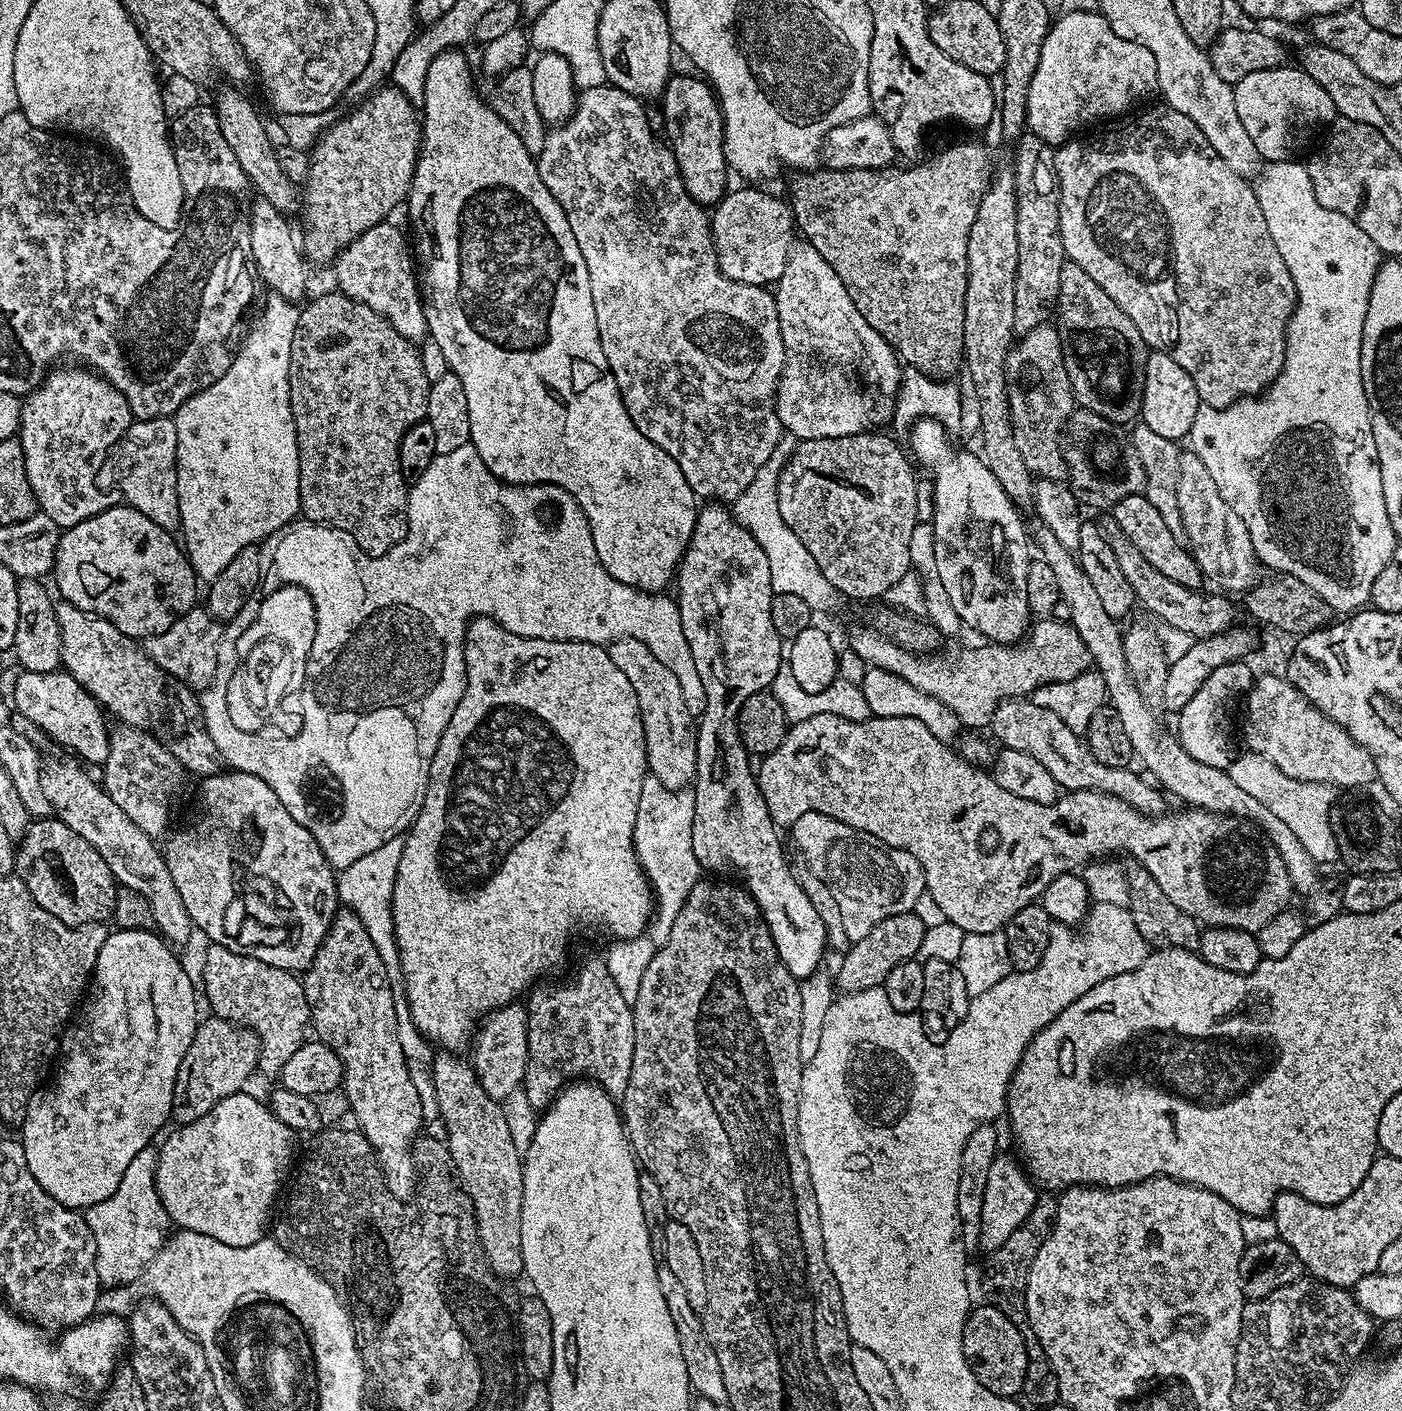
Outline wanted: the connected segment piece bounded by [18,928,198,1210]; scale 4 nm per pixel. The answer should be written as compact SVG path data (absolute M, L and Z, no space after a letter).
M143 928L109 931L106 942L102 942L102 950L98 950L98 962L95 970L92 971L90 981L90 994L83 997L74 1019L65 1027L64 1035L60 1038L58 1063L54 1068L56 1084L49 1083L43 1091L38 1090L29 1098L24 1122L19 1129L21 1132L18 1133L18 1139L24 1145L26 1166L30 1166L30 1174L34 1174L38 1186L42 1186L42 1190L46 1190L46 1194L50 1194L54 1202L62 1202L62 1206L77 1210L86 1210L98 1202L106 1202L106 1198L110 1198L110 1194L118 1190L118 1182L122 1182L126 1174L126 1166L130 1166L130 1162L134 1162L134 1158L138 1158L138 1154L142 1154L142 1150L153 1143L152 1139L156 1135L157 1137L161 1135L160 1127L166 1122L169 1123L172 1114L178 1066L182 1066L182 1058L186 1058L186 1050L190 1050L190 1042L196 1033L198 1017L195 1012L195 996L197 993L198 988L192 985L186 976L177 953L155 931Z

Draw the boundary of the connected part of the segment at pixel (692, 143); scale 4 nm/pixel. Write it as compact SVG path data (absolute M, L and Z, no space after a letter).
M673 75L662 93L662 107L664 110L664 136L674 158L678 162L678 170L686 190L690 194L693 205L715 206L724 199L729 191L728 176L730 169L728 159L724 157L724 114L720 110L720 102L709 81L699 75Z

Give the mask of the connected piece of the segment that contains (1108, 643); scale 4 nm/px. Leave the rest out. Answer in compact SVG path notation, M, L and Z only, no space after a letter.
M1040 526L1037 529L1036 536L1034 532L1034 544L1035 547L1036 544L1040 547L1039 559L1044 560L1046 566L1050 566L1050 571L1054 573L1054 578L1058 578L1060 598L1066 602L1066 606L1070 606L1070 623L1088 647L1095 671L1099 672L1106 682L1108 704L1114 710L1118 710L1118 718L1122 718L1122 726L1126 729L1126 735L1130 737L1130 746L1135 759L1141 760L1148 767L1147 775L1165 793L1173 792L1178 799L1185 800L1185 805L1201 808L1207 812L1217 812L1223 816L1237 816L1239 820L1248 820L1255 824L1261 832L1268 835L1278 854L1282 854L1282 862L1286 862L1286 874L1290 874L1293 893L1300 898L1309 896L1320 883L1322 873L1316 860L1310 858L1306 846L1302 846L1302 841L1291 831L1290 826L1282 821L1282 818L1270 814L1270 810L1266 810L1266 806L1262 806L1258 798L1252 797L1247 790L1241 790L1234 783L1234 778L1230 778L1227 770L1206 766L1202 762L1197 762L1195 758L1190 758L1190 754L1186 754L1179 739L1173 733L1171 736L1156 721L1156 716L1152 713L1155 712L1153 707L1138 694L1138 686L1134 686L1134 678L1126 666L1124 632L1120 628L1121 625L1114 618L1110 618L1110 614L1106 614L1090 578L1086 578L1086 570L1082 570L1075 551L1062 546L1048 528Z

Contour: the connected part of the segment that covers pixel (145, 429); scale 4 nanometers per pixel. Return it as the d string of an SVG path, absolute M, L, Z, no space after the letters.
M171 416L133 419L126 433L128 453L124 456L124 473L120 476L118 492L126 499L127 507L138 510L158 526L169 530L180 527L178 514L178 490L176 489L176 443L178 430Z

